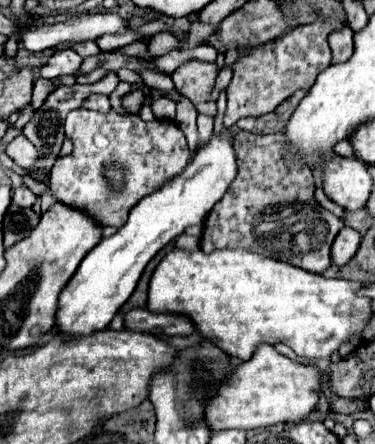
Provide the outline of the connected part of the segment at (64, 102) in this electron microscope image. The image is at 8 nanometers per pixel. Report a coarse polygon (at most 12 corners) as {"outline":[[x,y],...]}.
{"outline":[[116,71],[94,84],[57,88],[25,124],[39,150],[31,176],[43,182],[59,158],[65,116],[91,94],[109,96]]}

